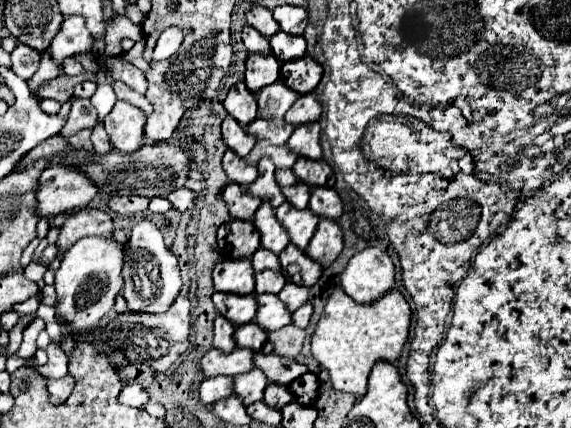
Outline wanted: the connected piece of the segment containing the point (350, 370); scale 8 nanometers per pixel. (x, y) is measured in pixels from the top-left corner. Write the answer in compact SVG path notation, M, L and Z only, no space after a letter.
M339 288L333 292L333 296L329 296L323 318L319 320L311 338L311 352L329 370L335 390L361 398L367 392L367 378L371 368L379 360L397 362L401 358L403 346L409 340L409 326L411 310L399 290L389 292L389 296L377 304L363 306L355 304L355 300L349 300L349 296L345 296L345 292Z

